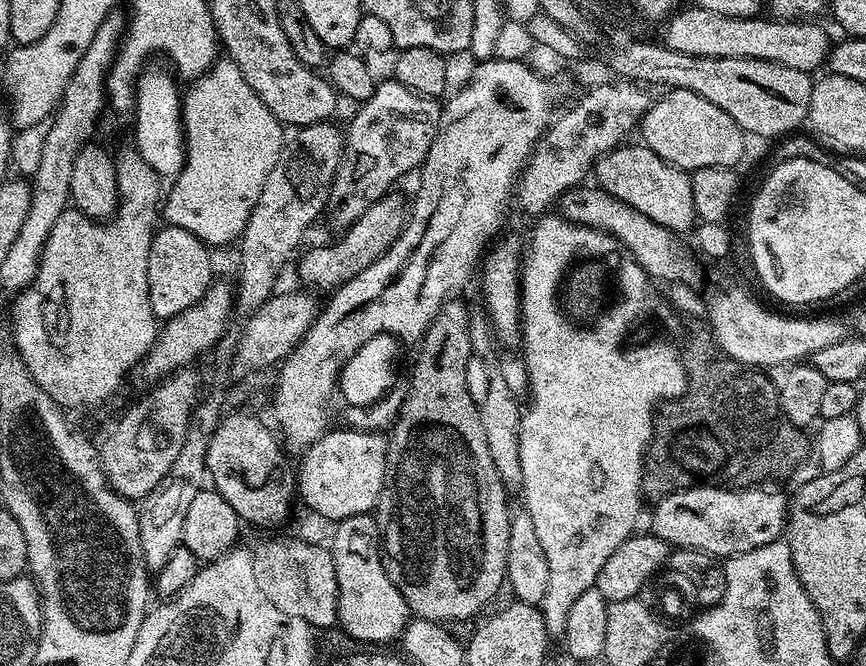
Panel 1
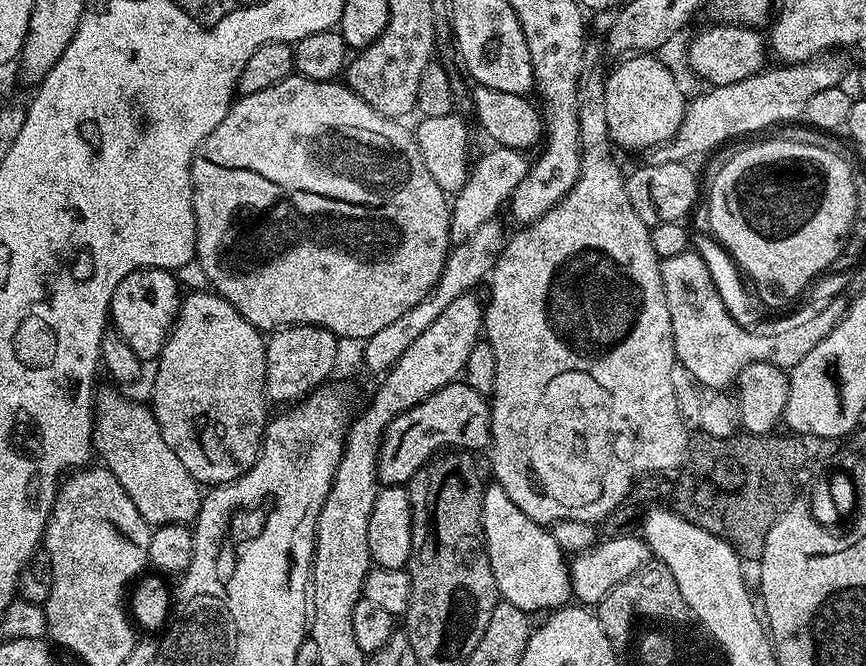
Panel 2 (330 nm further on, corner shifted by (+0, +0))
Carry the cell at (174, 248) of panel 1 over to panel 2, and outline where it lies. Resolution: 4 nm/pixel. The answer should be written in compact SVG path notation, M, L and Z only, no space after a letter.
M139 268L134 274L126 274L126 278L118 282L118 290L114 290L114 298L108 307L111 327L122 334L141 362L155 361L175 325L181 299L180 281L169 269Z

